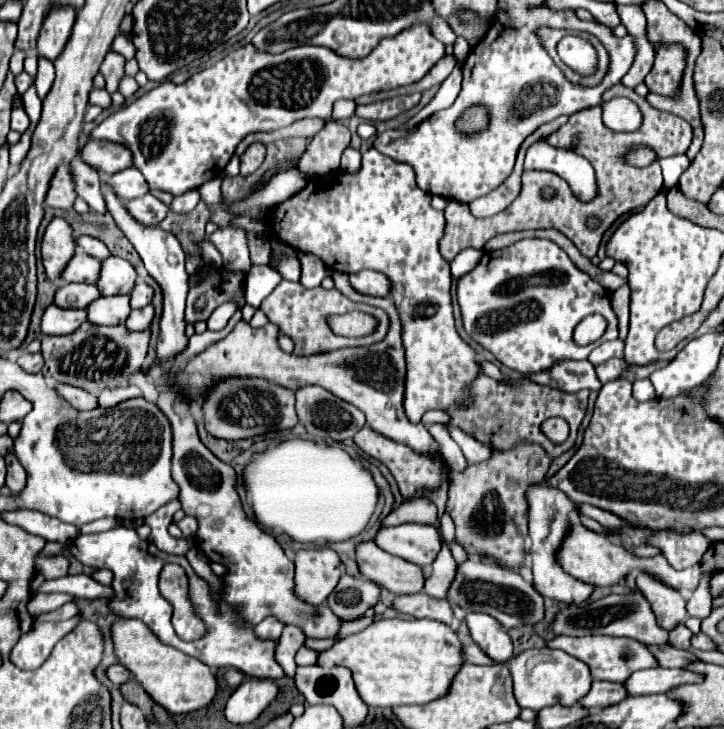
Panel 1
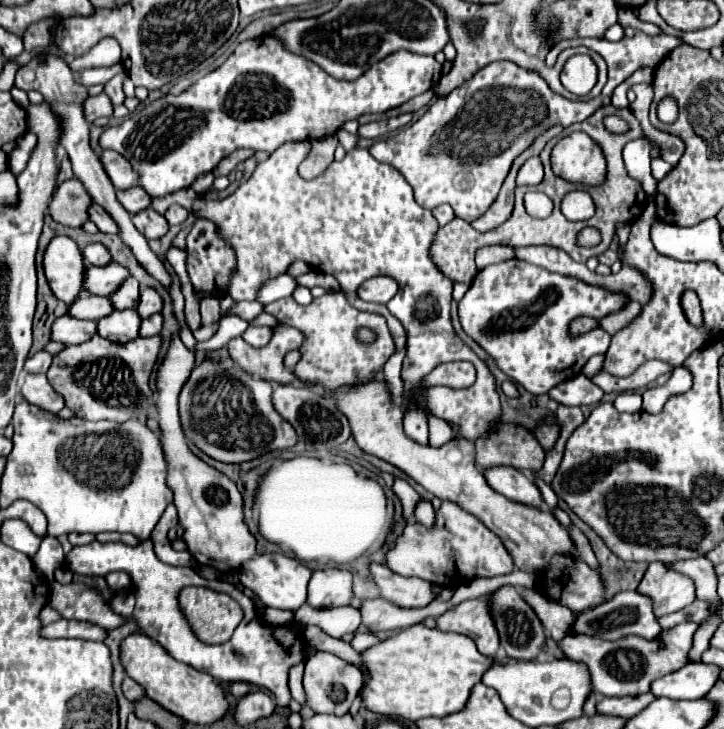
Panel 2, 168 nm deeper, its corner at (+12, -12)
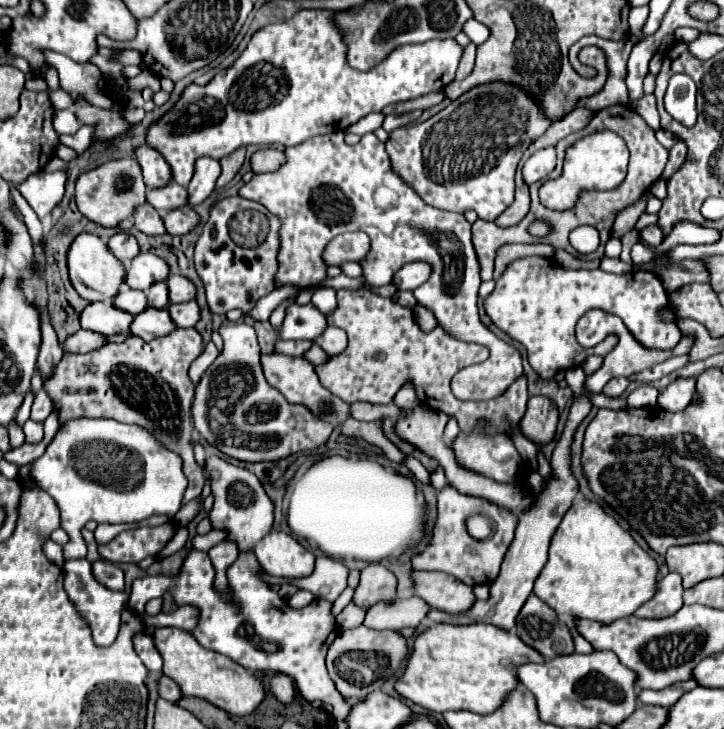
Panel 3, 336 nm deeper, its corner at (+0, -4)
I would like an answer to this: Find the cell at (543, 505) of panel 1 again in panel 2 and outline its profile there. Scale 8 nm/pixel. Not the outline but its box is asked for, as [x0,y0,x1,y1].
[484,466,544,508]

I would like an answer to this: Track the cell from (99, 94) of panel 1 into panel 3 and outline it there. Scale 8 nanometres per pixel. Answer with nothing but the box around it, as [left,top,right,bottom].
[60,125,94,154]

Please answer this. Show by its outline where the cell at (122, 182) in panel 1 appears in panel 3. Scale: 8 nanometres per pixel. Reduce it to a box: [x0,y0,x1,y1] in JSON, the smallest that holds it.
[148,182,188,214]

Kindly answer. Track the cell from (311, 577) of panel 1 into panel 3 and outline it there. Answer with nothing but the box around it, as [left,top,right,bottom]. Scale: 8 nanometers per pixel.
[254,530,314,576]

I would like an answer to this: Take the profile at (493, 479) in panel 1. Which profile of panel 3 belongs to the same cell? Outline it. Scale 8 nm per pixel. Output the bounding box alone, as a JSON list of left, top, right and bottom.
[520,396,558,446]

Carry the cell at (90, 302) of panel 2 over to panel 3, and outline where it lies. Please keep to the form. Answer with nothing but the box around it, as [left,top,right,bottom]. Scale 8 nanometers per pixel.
[114,288,148,314]

